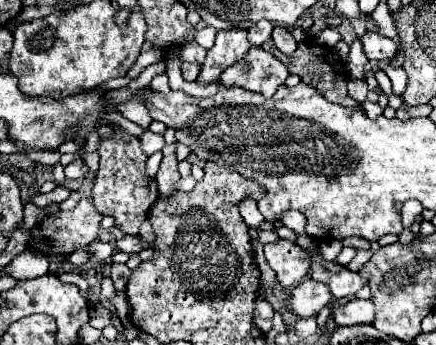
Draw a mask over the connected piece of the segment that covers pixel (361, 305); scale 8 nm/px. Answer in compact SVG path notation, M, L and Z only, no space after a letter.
M350 300L344 306L332 312L332 320L336 326L352 326L352 324L372 324L374 322L374 304L370 300Z

